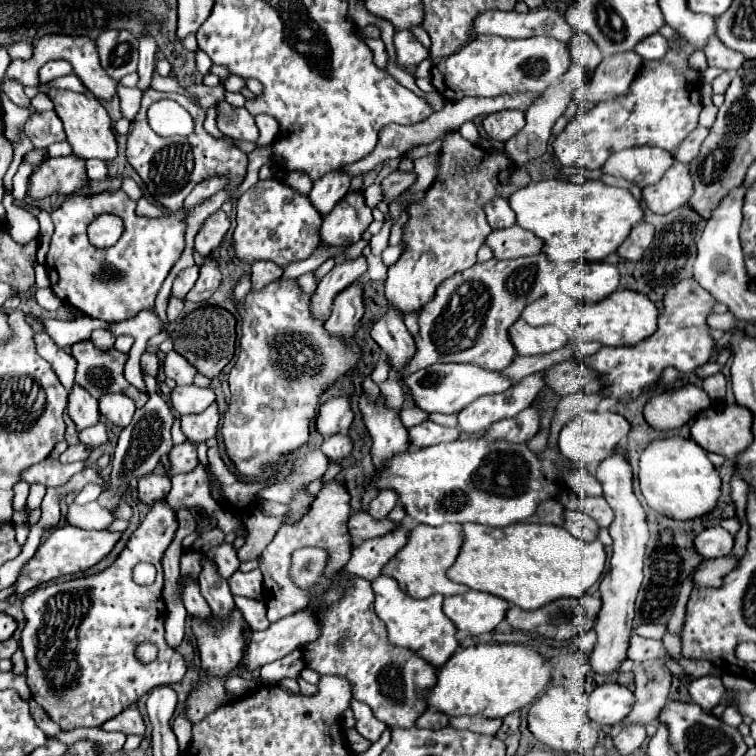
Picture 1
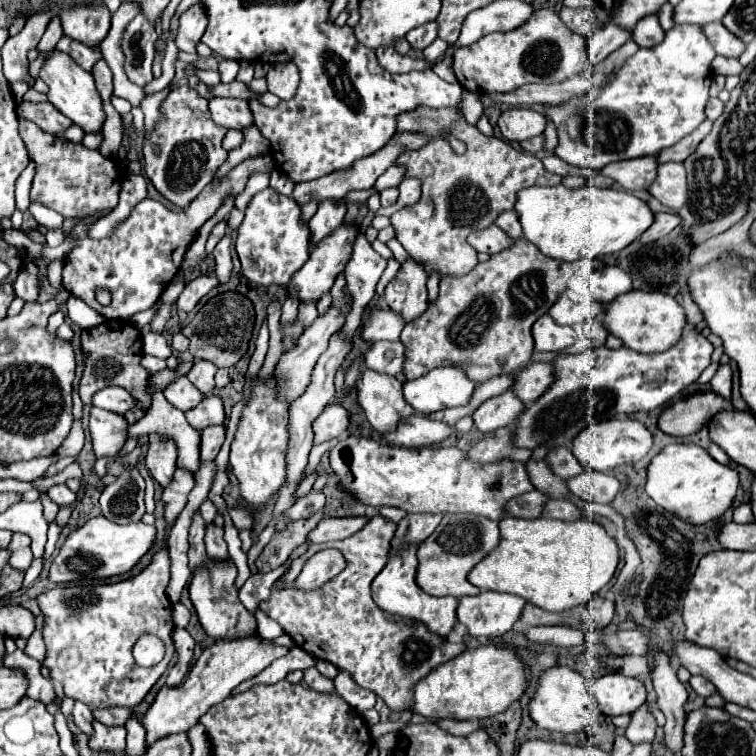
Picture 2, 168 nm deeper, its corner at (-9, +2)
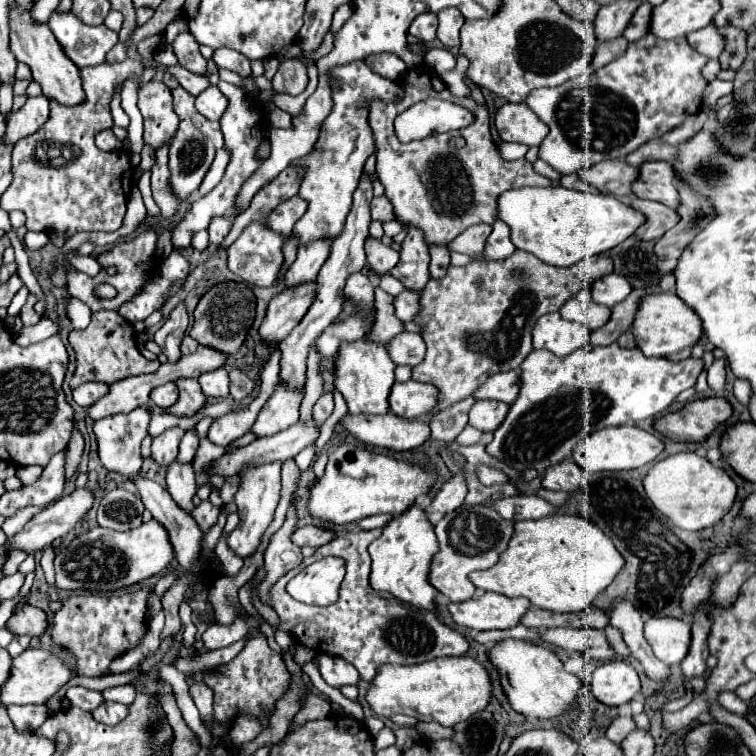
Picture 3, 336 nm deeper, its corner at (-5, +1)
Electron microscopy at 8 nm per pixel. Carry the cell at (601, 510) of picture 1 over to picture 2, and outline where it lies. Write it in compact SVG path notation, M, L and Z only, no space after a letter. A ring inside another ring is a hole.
M587 469L585 473L569 479L567 487L573 495L577 495L583 501L613 505L613 499L619 491L619 481L609 473Z

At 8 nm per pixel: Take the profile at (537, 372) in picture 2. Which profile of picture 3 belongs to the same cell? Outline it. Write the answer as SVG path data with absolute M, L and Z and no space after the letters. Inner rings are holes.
M511 370L489 376L489 380L483 382L471 396L477 400L495 400L495 398L517 400L517 394L519 394L519 376L517 370Z

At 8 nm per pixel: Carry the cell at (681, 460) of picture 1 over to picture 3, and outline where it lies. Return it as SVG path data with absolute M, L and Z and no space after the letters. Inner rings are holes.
M693 452L673 454L657 462L643 480L653 506L683 530L703 530L717 524L733 506L737 486L723 468L715 468L707 458Z

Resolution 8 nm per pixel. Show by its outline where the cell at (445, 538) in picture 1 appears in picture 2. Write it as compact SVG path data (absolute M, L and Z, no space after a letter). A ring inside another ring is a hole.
M445 515L435 533L429 535L417 549L417 585L429 595L477 595L479 589L467 581L467 573L499 543L497 521L477 515Z

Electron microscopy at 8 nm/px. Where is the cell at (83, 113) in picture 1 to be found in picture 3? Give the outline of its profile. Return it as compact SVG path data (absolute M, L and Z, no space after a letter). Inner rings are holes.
M11 6L9 10L9 28L11 28L11 44L9 50L15 54L15 58L31 68L33 80L41 84L43 94L47 98L53 98L65 106L75 106L85 100L85 92L81 88L79 68L65 56L59 42L53 38L53 32L47 24L39 24L31 18L29 10L21 10L19 6Z

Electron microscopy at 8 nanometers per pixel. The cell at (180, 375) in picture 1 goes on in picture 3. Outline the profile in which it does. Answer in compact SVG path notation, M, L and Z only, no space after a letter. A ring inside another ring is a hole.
M225 368L201 374L197 380L199 380L199 384L201 384L201 388L203 388L203 392L207 396L213 396L213 398L227 398L227 396L231 396L229 394L229 376L227 376Z

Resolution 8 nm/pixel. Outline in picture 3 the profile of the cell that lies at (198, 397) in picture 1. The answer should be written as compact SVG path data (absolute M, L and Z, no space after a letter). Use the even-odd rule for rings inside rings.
M167 382L163 386L155 386L151 390L149 398L153 404L157 404L161 408L169 408L169 406L173 406L173 402L177 402L177 392L179 392L177 386L173 382Z

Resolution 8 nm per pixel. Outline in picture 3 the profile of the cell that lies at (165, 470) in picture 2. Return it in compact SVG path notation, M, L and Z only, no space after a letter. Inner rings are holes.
M173 426L173 428L167 428L165 432L161 432L157 438L153 438L153 446L151 446L153 460L157 460L163 466L169 466L169 462L173 462L177 456L177 446L179 446L183 434L185 434L185 430Z

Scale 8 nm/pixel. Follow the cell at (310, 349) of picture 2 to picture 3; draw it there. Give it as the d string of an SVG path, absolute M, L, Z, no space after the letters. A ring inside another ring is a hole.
M277 386L273 396L261 408L251 432L257 438L263 438L263 436L271 436L293 426L293 422L299 420L301 398L303 398L301 392L297 394L297 390L287 390L287 388Z

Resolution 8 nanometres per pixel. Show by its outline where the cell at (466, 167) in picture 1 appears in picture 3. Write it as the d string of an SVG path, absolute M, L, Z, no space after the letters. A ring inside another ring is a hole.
M425 62L413 70L403 72L397 78L397 84L403 90L401 102L381 102L373 100L369 104L369 126L377 144L377 178L385 188L385 196L395 208L395 216L403 226L417 226L425 232L427 244L449 244L455 236L467 230L473 224L495 222L497 220L497 198L511 188L523 186L549 186L551 182L537 174L525 158L507 162L499 156L497 146L491 140L489 132L489 112L485 104L477 104L471 96L465 96L463 106L475 114L475 122L461 130L451 130L445 134L433 134L429 138L413 140L403 144L397 140L393 130L393 120L397 114L409 106L427 100L441 98L451 100L453 94L439 78L439 74L429 68ZM451 138L465 138L463 148L451 148ZM429 196L445 196L445 214L433 208Z

